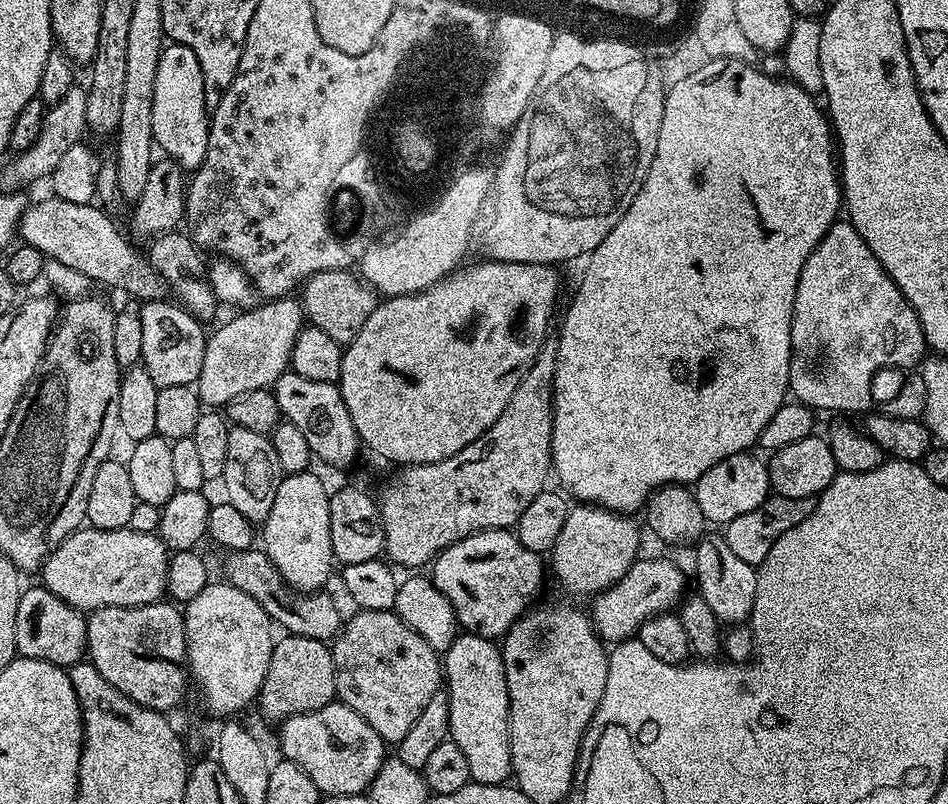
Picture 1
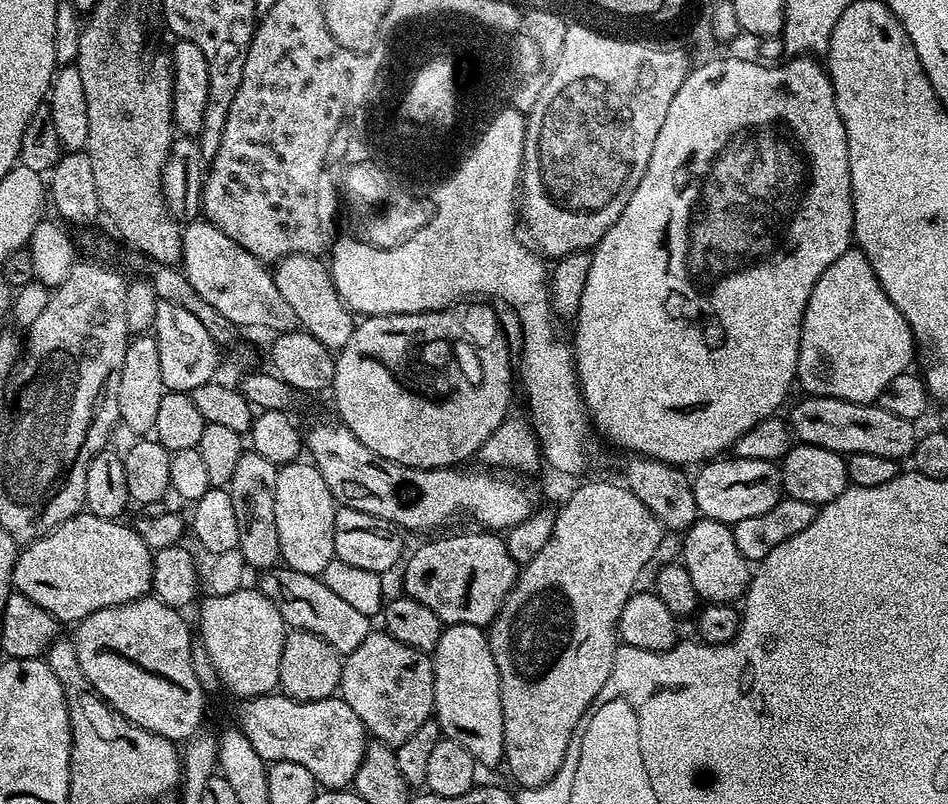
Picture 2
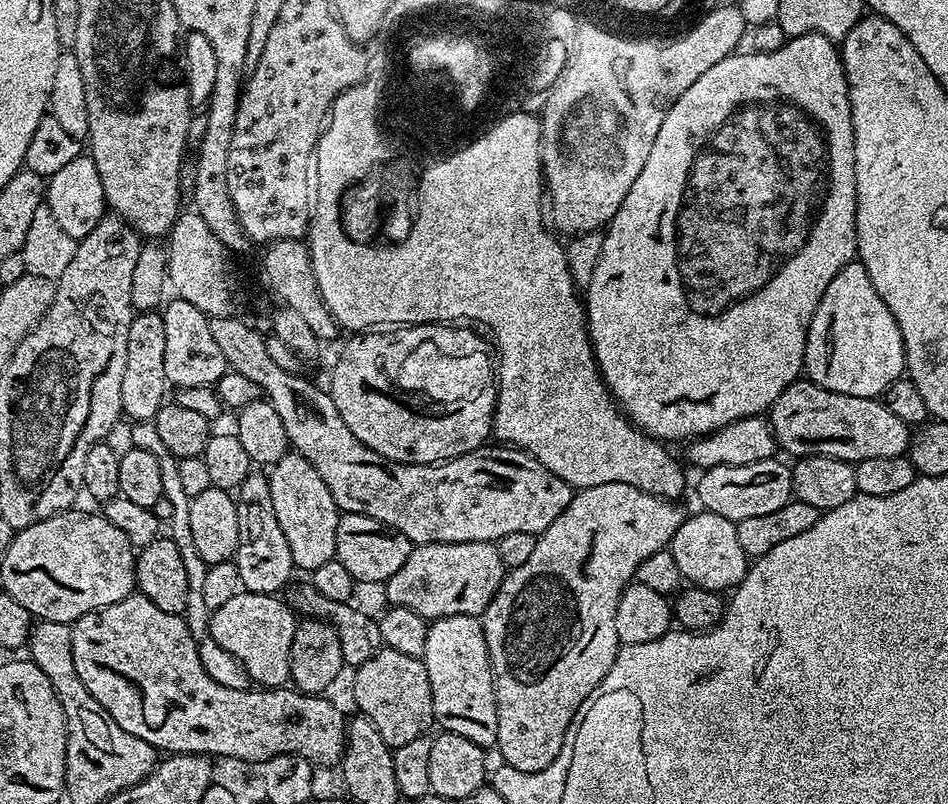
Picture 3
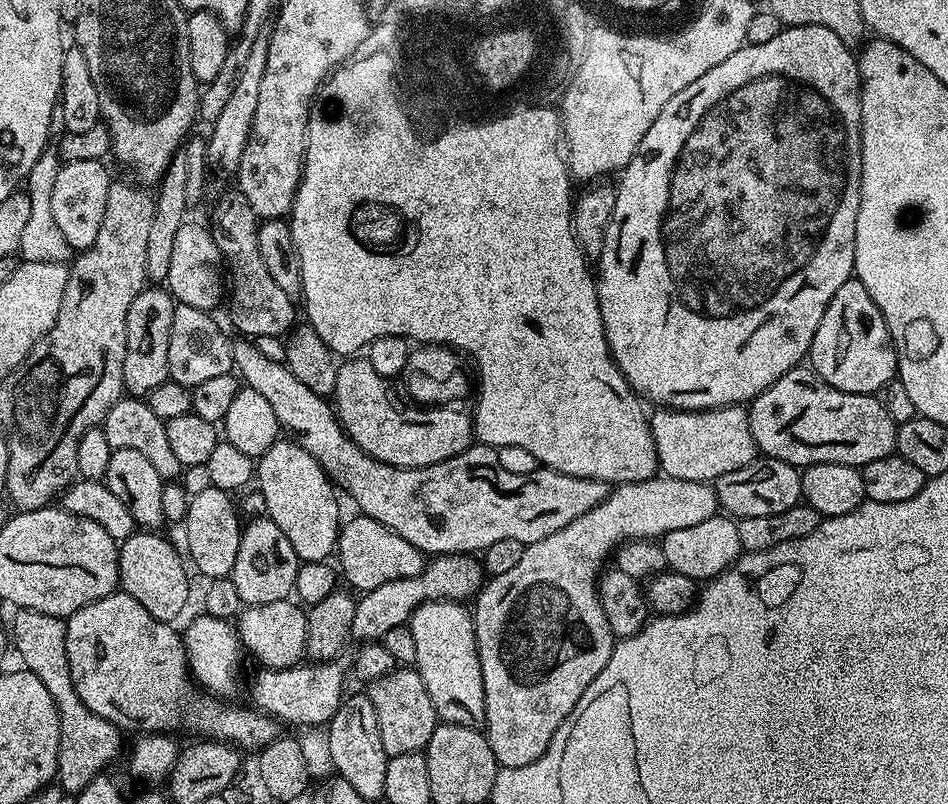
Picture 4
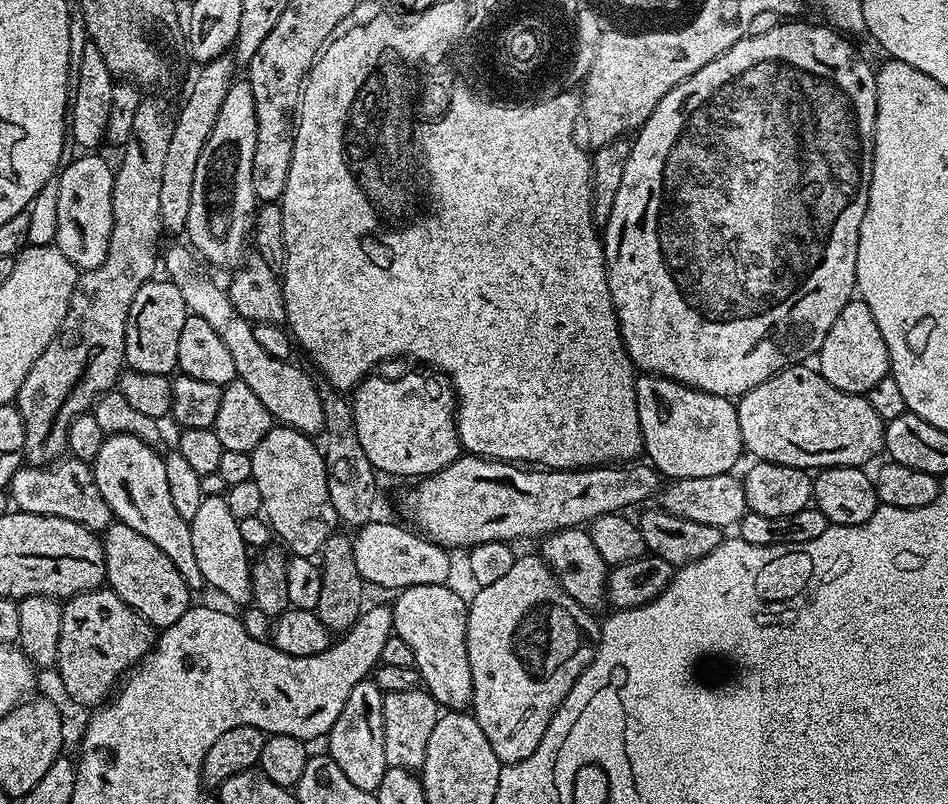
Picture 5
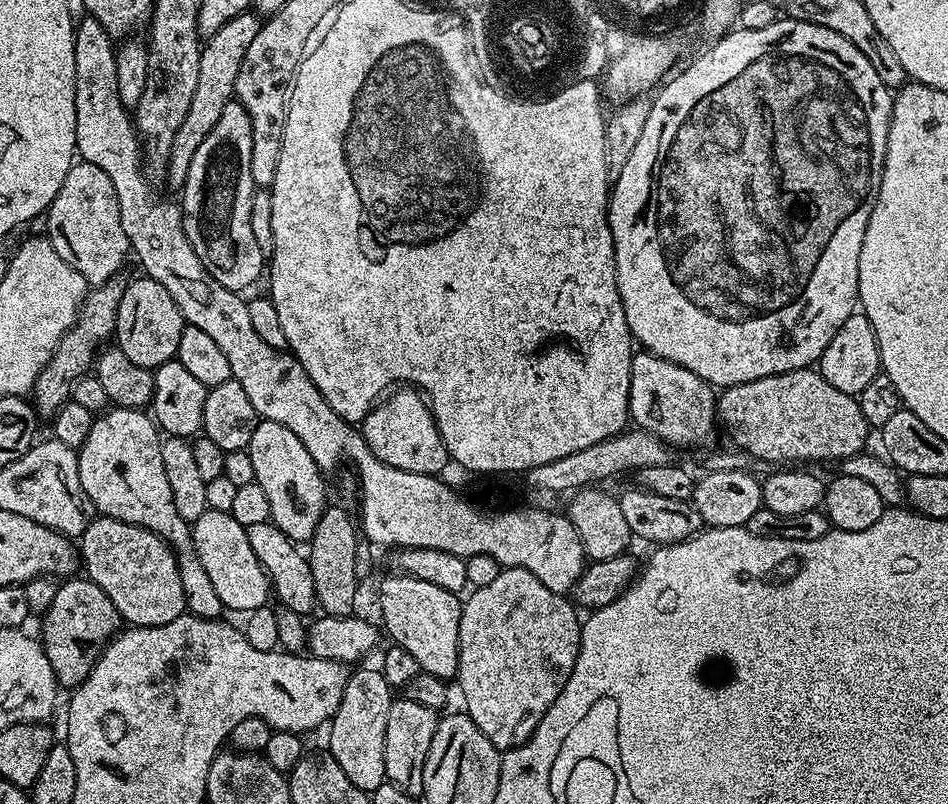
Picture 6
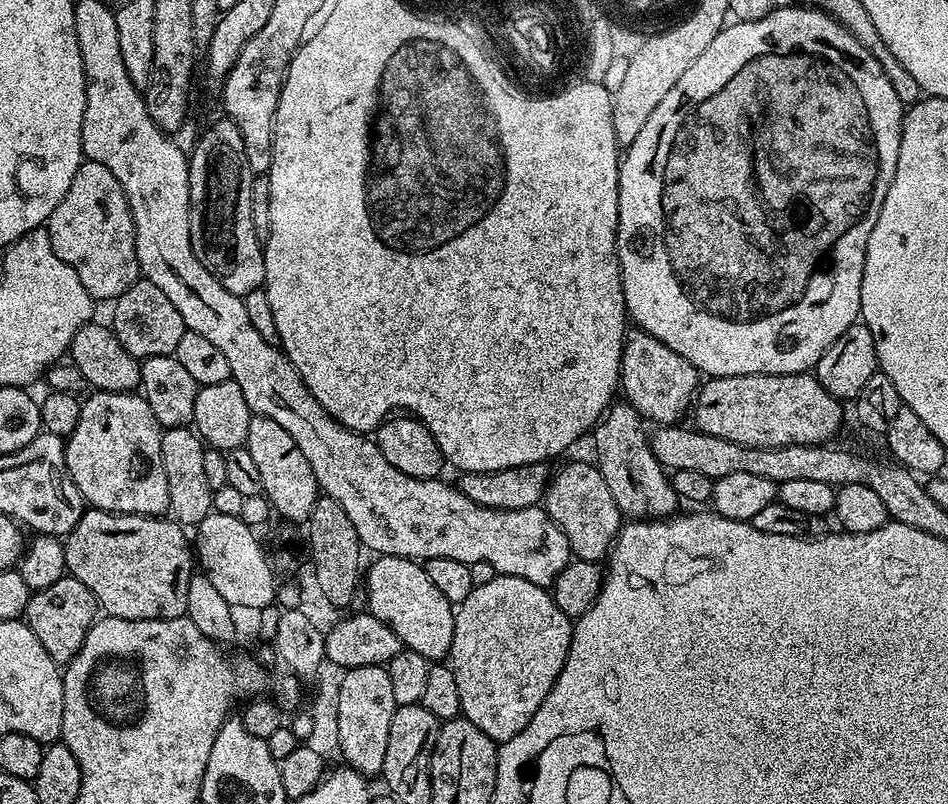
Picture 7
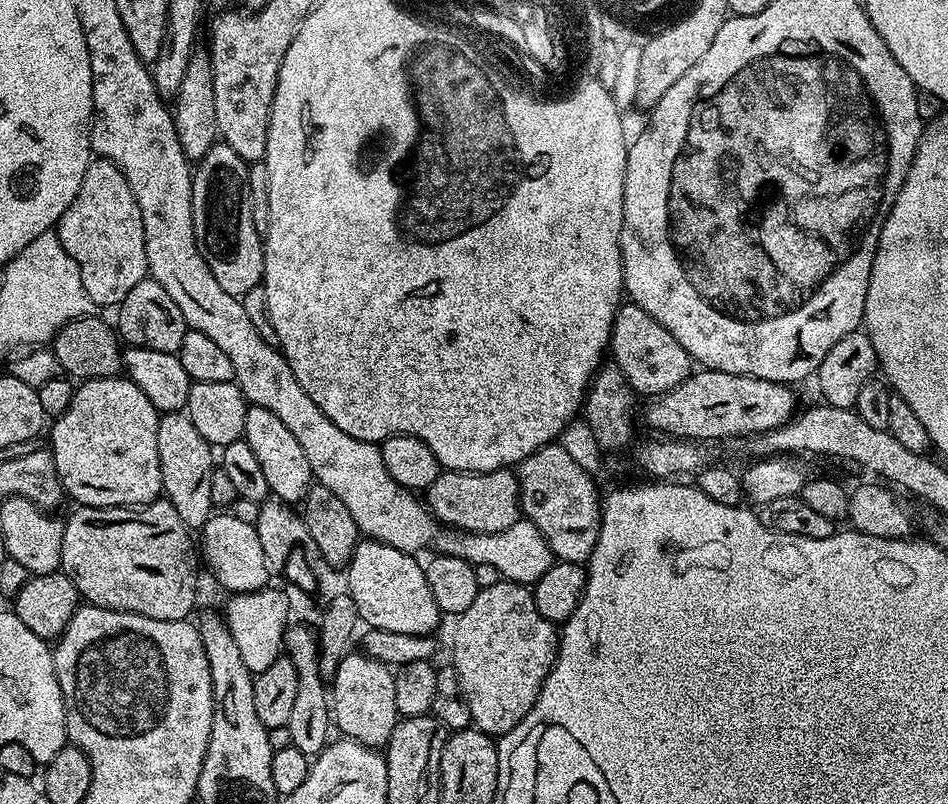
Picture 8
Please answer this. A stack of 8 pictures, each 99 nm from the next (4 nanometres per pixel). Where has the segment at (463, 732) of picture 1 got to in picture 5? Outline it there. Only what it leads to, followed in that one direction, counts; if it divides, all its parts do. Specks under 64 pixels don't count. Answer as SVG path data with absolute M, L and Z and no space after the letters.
M448 584L434 586L410 586L395 593L396 601L391 601L392 631L414 650L414 667L420 673L420 684L436 699L444 710L464 710L472 703L474 682L470 674L470 658L466 654L466 622L468 604Z

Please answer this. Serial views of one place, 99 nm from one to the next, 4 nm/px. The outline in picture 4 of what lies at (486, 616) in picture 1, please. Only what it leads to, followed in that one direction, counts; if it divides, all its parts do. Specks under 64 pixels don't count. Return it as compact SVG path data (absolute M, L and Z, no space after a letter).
M464 554L455 556L437 556L429 559L419 576L398 578L394 582L382 582L374 590L359 597L356 617L352 623L352 635L360 642L376 642L385 636L394 626L405 626L412 618L412 611L420 604L431 600L467 601L477 595L481 587L482 568L475 559Z

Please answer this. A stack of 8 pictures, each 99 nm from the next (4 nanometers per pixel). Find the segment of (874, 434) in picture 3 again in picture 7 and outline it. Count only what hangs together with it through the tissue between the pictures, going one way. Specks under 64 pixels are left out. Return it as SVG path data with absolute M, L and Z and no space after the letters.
M811 371L794 374L759 376L713 376L701 383L694 397L695 427L714 438L726 438L726 442L738 442L738 446L751 448L781 448L795 444L828 444L840 432L844 424L845 405L831 396Z

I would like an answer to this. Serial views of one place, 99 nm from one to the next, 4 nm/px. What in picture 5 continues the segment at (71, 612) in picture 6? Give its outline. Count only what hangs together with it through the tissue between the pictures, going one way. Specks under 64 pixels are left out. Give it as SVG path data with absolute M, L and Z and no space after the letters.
M107 586L70 596L63 606L55 671L60 671L60 684L70 699L99 706L109 699L121 677L152 651L154 629Z

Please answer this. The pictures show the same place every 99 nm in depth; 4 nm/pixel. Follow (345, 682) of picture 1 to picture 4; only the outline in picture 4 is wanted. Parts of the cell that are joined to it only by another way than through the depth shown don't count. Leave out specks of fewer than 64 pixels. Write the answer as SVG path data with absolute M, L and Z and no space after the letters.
M408 666L397 667L396 671L371 681L366 694L370 702L374 702L374 714L378 714L378 734L382 734L382 750L386 750L388 756L423 752L427 748L438 717L434 702L430 702L426 682L422 682L419 672Z

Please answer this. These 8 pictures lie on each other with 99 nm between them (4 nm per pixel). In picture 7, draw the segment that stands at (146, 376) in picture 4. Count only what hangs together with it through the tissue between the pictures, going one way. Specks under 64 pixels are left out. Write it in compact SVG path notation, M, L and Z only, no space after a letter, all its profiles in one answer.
M143 278L131 284L111 305L110 327L116 333L118 342L130 350L130 354L143 362L152 356L171 356L176 351L178 341L186 331L182 314L178 314L174 302L158 290L150 281Z

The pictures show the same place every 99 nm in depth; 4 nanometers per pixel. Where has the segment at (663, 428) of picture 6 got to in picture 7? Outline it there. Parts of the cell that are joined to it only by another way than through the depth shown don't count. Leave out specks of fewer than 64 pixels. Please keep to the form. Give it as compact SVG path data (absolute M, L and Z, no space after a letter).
M632 330L624 337L620 363L620 388L627 403L634 406L645 421L663 426L683 421L684 411L691 409L694 397L702 383L701 373L686 362L682 354L674 354L670 346L658 342L649 332Z

